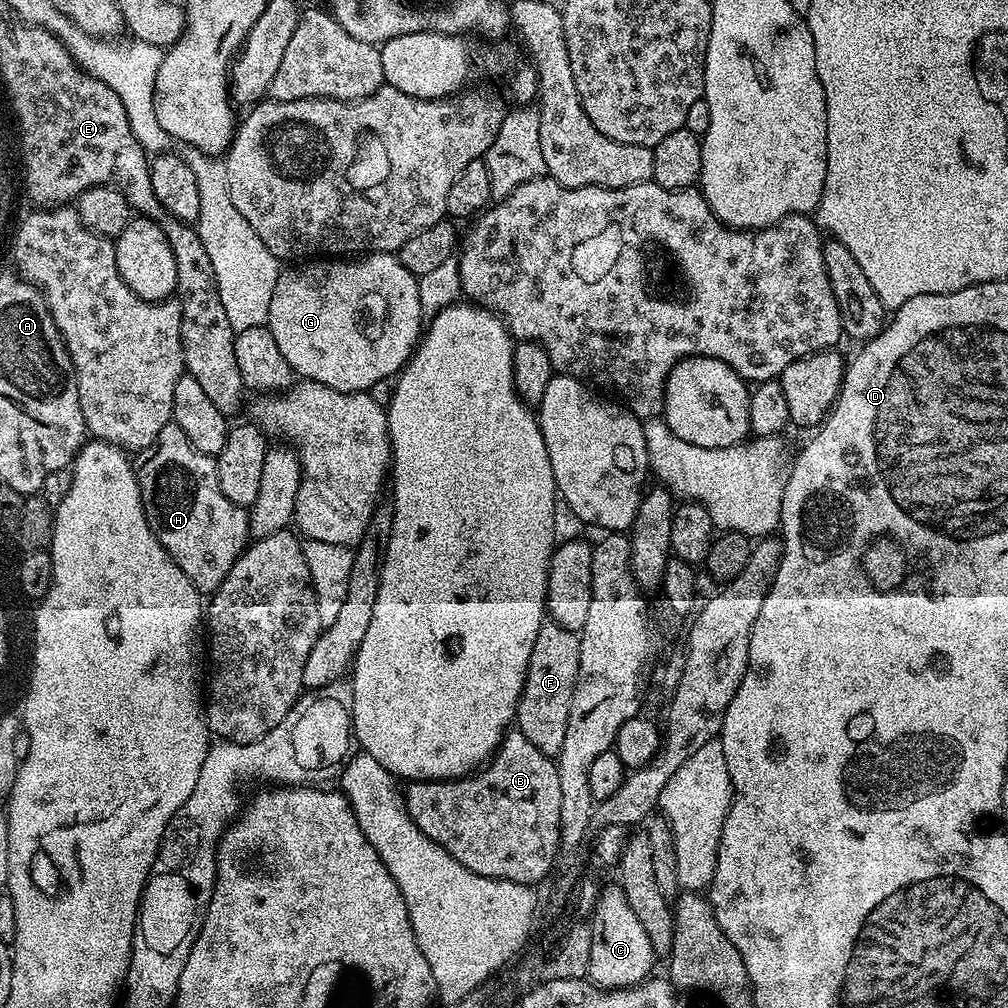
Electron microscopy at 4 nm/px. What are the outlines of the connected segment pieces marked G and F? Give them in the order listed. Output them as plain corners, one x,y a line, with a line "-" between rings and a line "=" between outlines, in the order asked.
370,252
357,255
355,258
312,258
307,262
285,267
274,286
274,298
270,298
270,314
266,326
270,334
274,334
274,342
278,342
278,350
282,350
282,355
286,357
286,362
290,362
293,373
297,377
313,380
322,386
330,386
330,390
339,392
368,392
383,380
391,381
408,363
408,359
416,351
416,345
420,343
424,319
424,311
418,302
417,276
410,274
410,270
402,266
399,255
390,252
=
546,622
534,638
534,650
530,650
530,662
524,679
524,689
516,707
515,727
542,754
557,757
566,738
566,718
570,718
570,698
574,698
574,682
578,678
580,637
562,626

